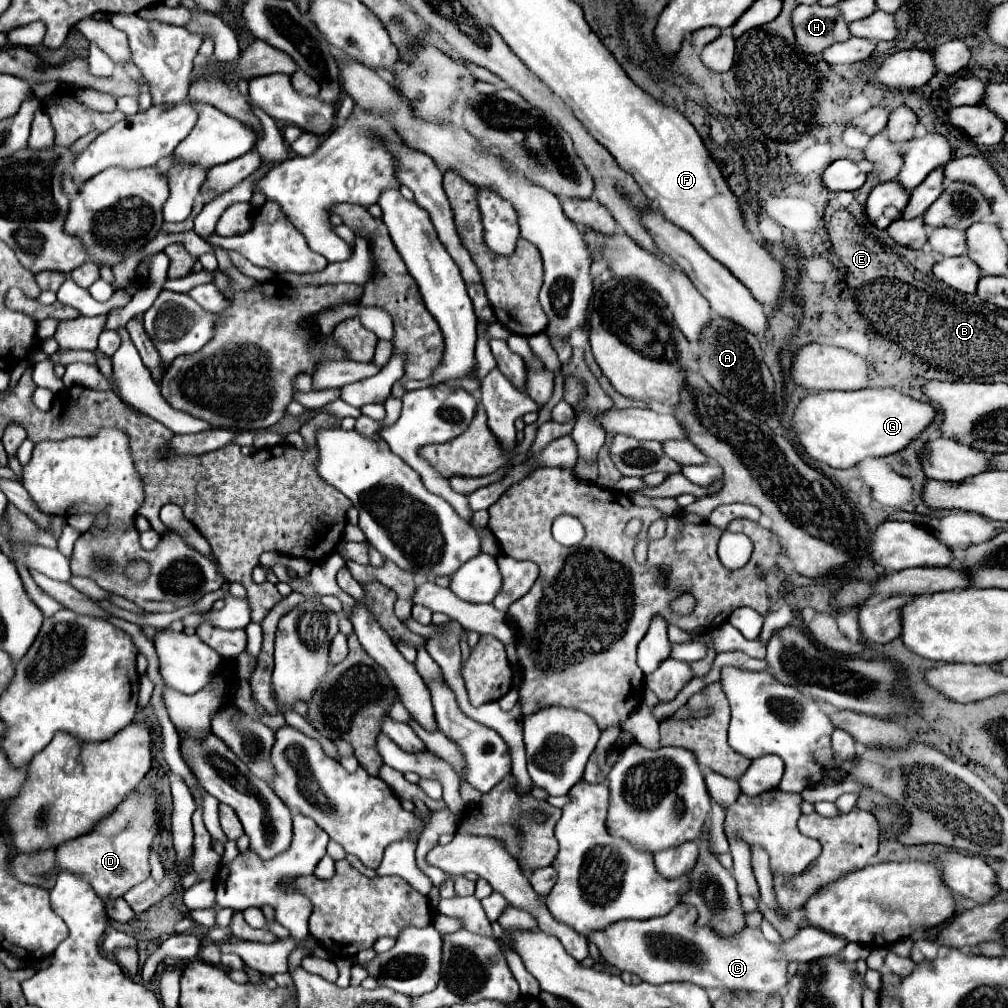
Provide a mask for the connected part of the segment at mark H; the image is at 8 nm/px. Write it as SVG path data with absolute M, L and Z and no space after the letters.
M798 5L792 13L792 23L800 49L810 55L818 55L832 43L842 43L850 37L848 23L836 5Z

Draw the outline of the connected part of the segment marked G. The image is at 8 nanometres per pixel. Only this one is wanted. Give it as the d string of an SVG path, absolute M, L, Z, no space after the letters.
M860 389L860 391L818 391L806 395L794 413L792 427L804 445L806 453L822 463L828 463L836 469L848 469L864 461L866 457L884 457L892 455L896 451L902 451L906 445L910 445L926 427L934 421L936 411L930 403L922 403L918 399L912 399L896 389Z

